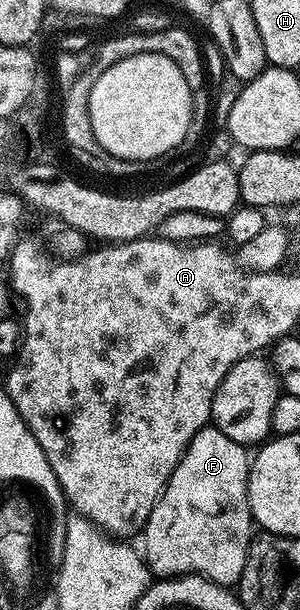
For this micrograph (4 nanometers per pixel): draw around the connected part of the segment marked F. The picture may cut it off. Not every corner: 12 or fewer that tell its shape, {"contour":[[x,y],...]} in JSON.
{"contour":[[207,426],[145,523],[157,577],[241,582],[251,455]]}

